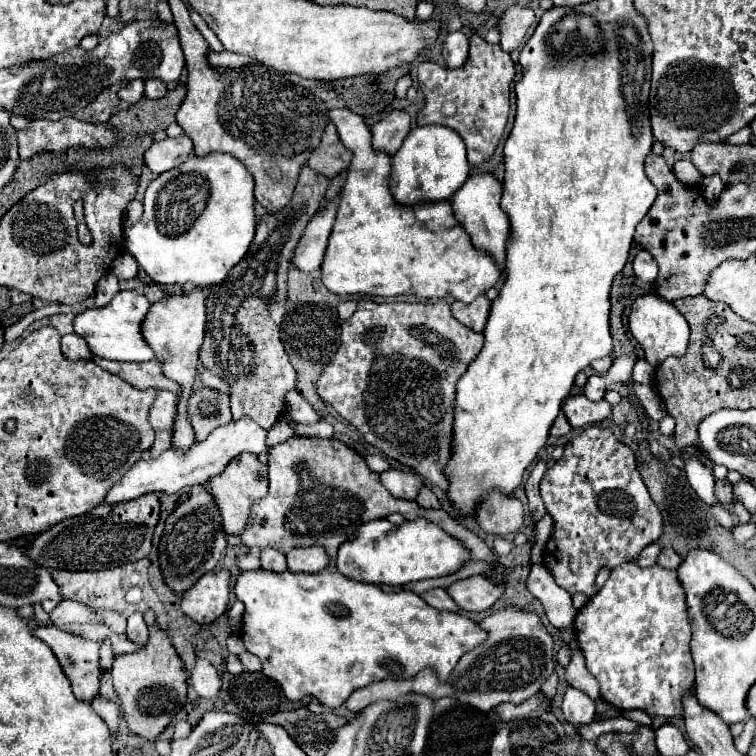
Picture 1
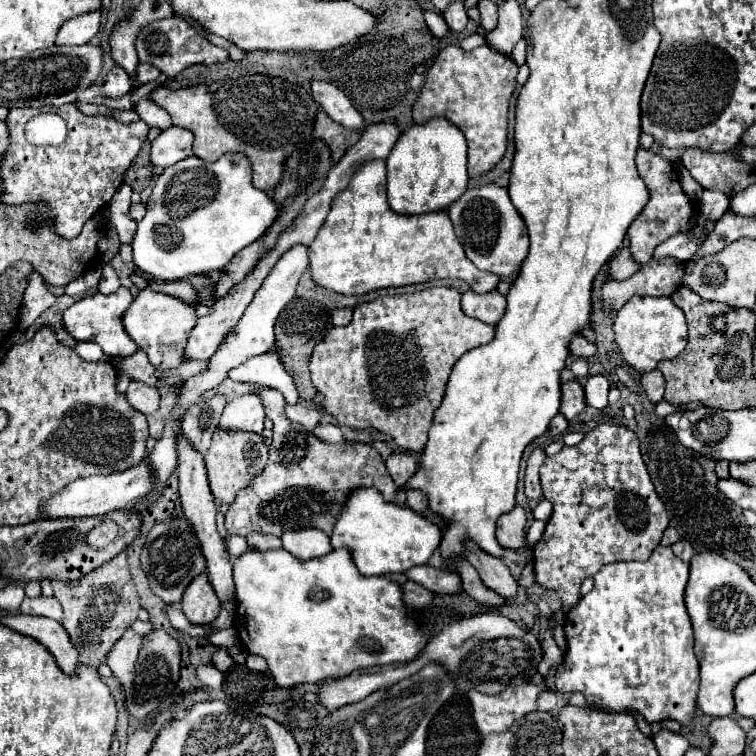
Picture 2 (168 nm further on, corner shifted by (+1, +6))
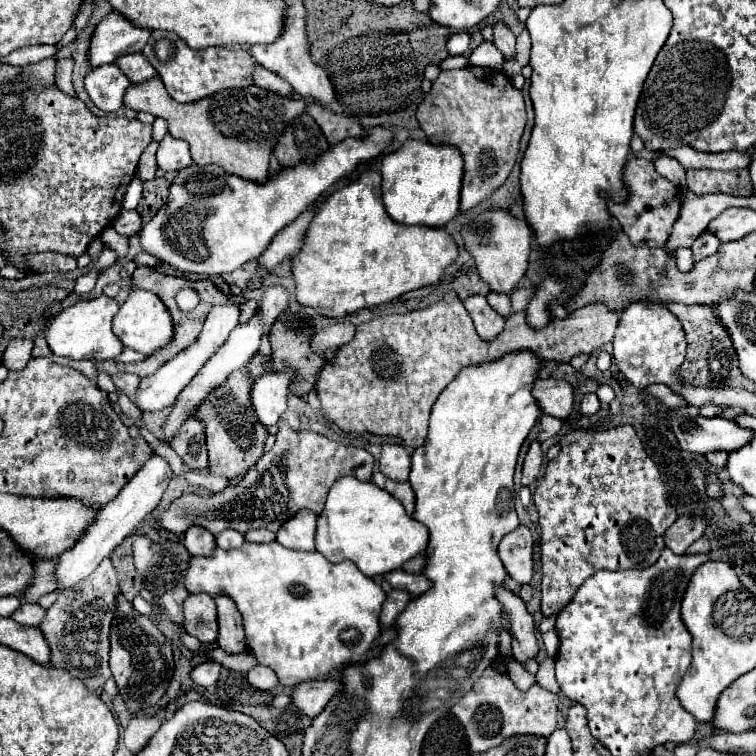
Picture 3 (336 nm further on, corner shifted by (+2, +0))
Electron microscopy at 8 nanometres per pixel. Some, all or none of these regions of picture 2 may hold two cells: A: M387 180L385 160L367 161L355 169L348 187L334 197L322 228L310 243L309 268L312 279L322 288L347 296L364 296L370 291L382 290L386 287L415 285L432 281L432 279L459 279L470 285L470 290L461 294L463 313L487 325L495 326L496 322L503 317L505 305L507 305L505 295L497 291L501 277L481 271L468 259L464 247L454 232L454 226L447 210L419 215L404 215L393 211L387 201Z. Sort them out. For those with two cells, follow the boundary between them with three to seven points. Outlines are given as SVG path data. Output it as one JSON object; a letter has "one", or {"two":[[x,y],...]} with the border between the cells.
{"A":{"two":[[470,290],[478,293],[496,290]]}}

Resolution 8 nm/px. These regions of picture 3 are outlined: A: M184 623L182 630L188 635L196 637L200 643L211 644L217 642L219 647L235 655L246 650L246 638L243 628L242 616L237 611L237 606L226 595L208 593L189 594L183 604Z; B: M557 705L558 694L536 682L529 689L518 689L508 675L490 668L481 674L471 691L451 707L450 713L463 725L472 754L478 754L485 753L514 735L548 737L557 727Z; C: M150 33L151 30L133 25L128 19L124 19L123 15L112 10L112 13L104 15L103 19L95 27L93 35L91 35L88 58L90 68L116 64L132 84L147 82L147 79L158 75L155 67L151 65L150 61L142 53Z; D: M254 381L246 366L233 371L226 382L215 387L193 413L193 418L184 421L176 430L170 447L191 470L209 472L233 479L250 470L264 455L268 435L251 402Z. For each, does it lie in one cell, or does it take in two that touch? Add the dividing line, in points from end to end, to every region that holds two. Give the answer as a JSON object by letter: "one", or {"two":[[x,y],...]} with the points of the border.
{"A":{"two":[[214,596],[217,612],[216,641]]},"B":"one","C":{"two":[[141,52],[134,51],[121,54],[114,61],[115,63]]},"D":{"two":[[193,418],[196,418],[203,425],[208,471]]}}

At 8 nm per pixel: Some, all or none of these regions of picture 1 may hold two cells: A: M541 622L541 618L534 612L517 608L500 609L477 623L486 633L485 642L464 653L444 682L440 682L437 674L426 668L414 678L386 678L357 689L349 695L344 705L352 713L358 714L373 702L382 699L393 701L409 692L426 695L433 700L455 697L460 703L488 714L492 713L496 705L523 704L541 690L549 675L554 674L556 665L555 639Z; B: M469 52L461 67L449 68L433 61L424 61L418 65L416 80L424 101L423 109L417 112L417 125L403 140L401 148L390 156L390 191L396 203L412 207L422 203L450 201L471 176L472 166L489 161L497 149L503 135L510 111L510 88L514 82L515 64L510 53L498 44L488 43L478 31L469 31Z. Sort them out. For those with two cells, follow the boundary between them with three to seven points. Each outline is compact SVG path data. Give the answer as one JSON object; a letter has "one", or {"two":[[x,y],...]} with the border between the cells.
{"A":"one","B":{"two":[[418,126],[438,123],[452,128],[464,142],[466,159],[472,165]]}}

